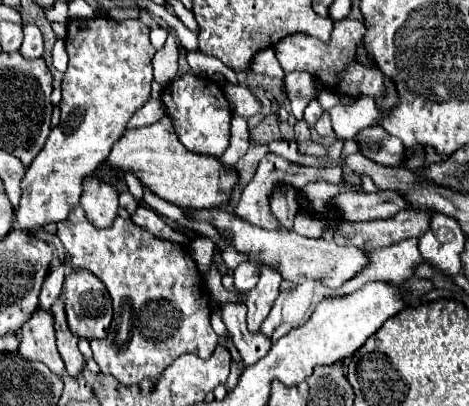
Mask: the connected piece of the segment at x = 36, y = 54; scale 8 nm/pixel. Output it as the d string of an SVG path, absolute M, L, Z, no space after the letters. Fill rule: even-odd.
M24 26L24 42L20 54L24 58L40 58L42 52L44 52L44 42L38 26Z

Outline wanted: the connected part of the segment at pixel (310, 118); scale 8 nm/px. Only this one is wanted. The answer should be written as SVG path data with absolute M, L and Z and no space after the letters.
M314 98L314 100L310 100L310 104L308 104L306 110L304 110L304 120L308 122L308 126L314 126L322 114L324 114L324 108L322 108L320 102Z

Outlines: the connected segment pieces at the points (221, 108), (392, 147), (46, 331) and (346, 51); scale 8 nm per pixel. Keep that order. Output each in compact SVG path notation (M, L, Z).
M182 76L166 86L164 102L166 102L166 112L174 120L174 128L180 142L190 152L208 154L208 156L224 154L224 150L228 148L228 138L230 138L232 112L224 98L222 88L210 88L210 80L200 76Z
M366 128L356 136L360 152L382 166L404 166L406 150L400 138L390 136L384 128Z
M36 310L36 314L32 314L32 320L28 320L28 324L24 324L20 332L22 332L18 348L20 356L32 362L44 362L56 374L66 372L64 362L56 350L52 312Z
M342 18L334 22L334 30L330 34L328 44L320 42L318 38L308 38L304 34L294 34L284 40L280 40L274 50L276 58L280 60L282 68L286 72L308 72L312 74L324 88L338 96L368 96L372 100L386 98L386 86L384 86L384 74L368 54L364 46L366 36L366 24L362 20Z

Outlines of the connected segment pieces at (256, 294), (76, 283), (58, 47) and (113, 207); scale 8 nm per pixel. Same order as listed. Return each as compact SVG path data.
M260 266L260 282L248 292L248 298L246 298L246 306L248 306L248 330L252 334L258 334L260 332L260 326L262 322L266 320L268 312L272 310L272 304L274 300L278 298L280 294L280 274L276 274L276 270L268 270L264 266Z
M72 270L66 276L62 298L66 304L68 326L76 336L94 340L94 338L104 338L108 334L108 326L112 320L112 298L108 290L104 290L104 284L94 274L88 274L88 270Z
M56 40L54 50L52 50L52 58L54 58L54 68L58 72L66 72L66 64L68 64L68 54L66 54L66 44L64 40Z
M92 176L84 182L84 198L80 200L80 206L86 210L94 226L110 226L118 212L118 190L98 176Z

